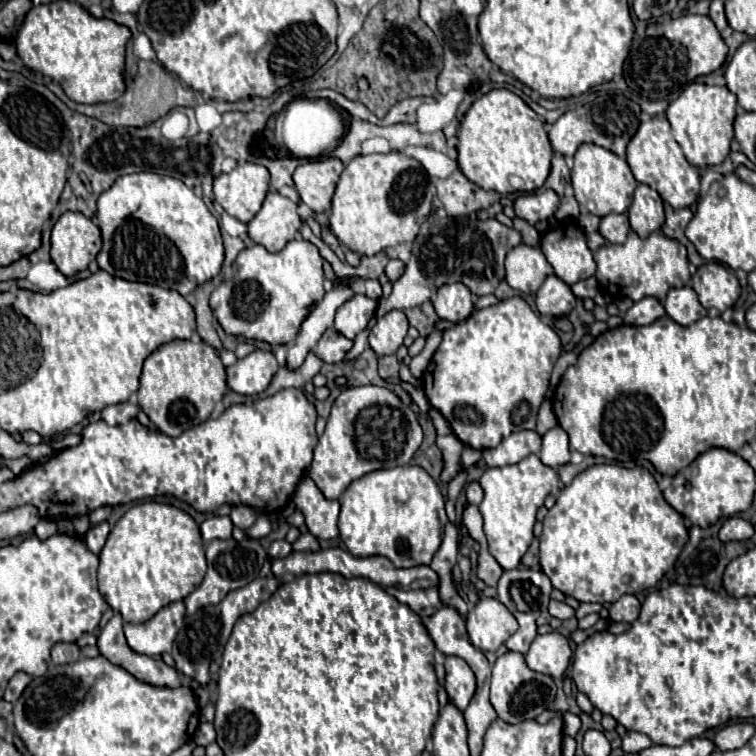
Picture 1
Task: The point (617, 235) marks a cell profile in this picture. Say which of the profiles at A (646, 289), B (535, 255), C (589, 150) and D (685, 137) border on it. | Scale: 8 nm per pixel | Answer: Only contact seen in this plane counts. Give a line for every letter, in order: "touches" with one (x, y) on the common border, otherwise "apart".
A: touches (620, 243)
B: apart
C: touches (614, 213)
D: apart

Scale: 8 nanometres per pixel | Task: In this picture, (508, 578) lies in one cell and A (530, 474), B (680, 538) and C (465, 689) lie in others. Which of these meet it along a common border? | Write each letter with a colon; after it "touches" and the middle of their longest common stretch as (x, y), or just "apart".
A: touches (512, 569)
B: touches (546, 577)
C: apart

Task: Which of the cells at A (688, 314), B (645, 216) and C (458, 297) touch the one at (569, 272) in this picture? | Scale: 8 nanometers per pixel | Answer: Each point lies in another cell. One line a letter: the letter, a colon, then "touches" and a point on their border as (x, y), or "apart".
A: apart
B: apart
C: apart

